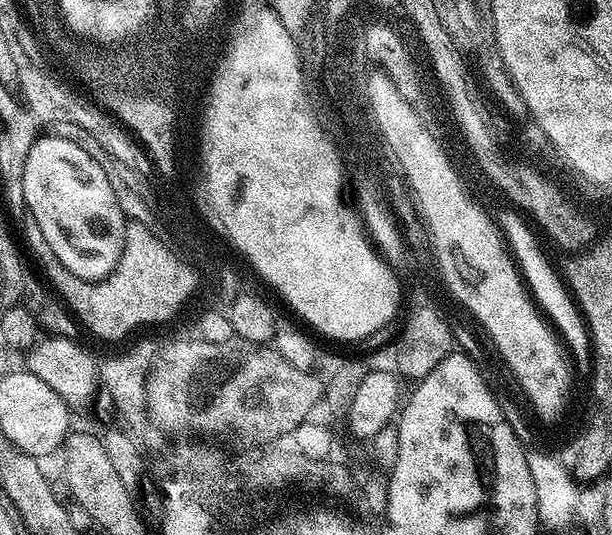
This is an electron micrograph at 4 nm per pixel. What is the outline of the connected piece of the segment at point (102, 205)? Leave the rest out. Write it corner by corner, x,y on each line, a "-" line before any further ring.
54,134
39,136
32,148
28,150
28,157
25,158
24,196
21,200
24,205
27,204
32,218
35,219
36,226
39,227
40,234
43,235
42,243
47,249
53,250
56,260
61,261
75,277
81,280
101,280
115,269
119,255
123,252
123,229
125,227
123,208
118,205
117,198
114,197
113,186
109,186
109,178
105,174
105,170
88,152
81,150
81,146
77,146
77,142
66,140
64,136

